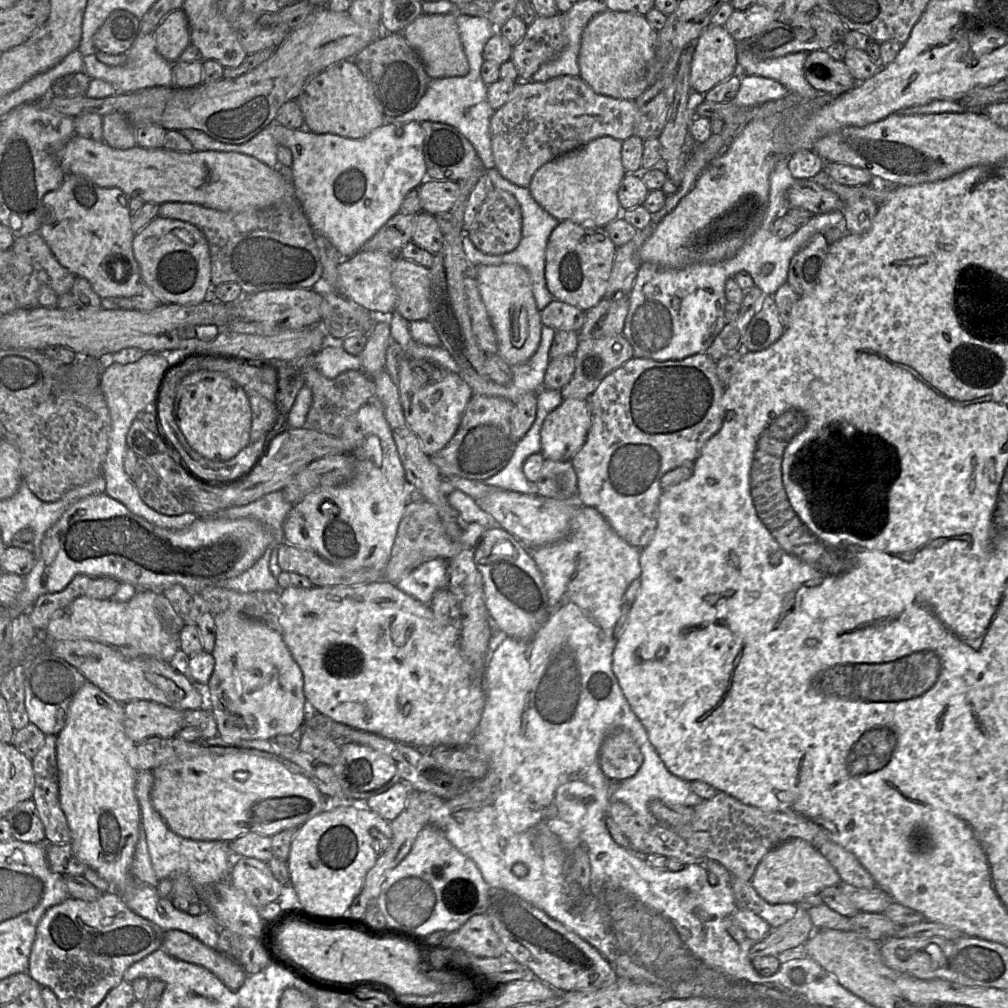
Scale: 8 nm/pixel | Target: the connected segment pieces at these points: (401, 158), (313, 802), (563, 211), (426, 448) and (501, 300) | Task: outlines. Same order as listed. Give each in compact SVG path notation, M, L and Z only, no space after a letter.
M273 121L273 137L278 145L286 146L292 152L291 181L294 186L294 197L299 203L302 211L307 217L315 234L325 236L339 251L343 259L350 258L360 250L364 244L394 215L400 212L401 204L406 195L413 189L416 189L426 178L427 168L424 158L424 131L420 122L406 121L401 123L384 123L382 126L373 130L369 135L352 139L331 133L314 133L304 131L299 128L288 128L276 121Z
M252 754L202 755L164 764L152 773L153 808L175 834L192 840L231 842L247 833L271 837L285 829L299 828L330 806L330 800L308 777L291 771L279 761Z
M604 136L562 154L536 171L529 185L530 192L558 221L605 227L622 214L618 190L627 172L622 165L621 149L622 141Z
M403 348L398 376L398 391L405 420L418 437L422 450L427 455L433 456L456 433L473 391L460 374L450 372L428 360L408 356Z
M517 264L480 265L475 267L475 273L497 338L498 354L509 366L527 362L539 347L543 327L530 274Z

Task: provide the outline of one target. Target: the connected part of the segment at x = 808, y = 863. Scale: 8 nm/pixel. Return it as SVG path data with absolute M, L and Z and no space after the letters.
M792 838L772 848L756 868L751 883L758 894L771 904L797 904L829 886L839 886L836 869L817 849L800 838Z

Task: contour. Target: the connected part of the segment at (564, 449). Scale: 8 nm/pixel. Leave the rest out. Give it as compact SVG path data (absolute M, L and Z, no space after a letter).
M564 399L548 414L541 428L541 452L545 459L571 461L585 443L591 425L588 400Z

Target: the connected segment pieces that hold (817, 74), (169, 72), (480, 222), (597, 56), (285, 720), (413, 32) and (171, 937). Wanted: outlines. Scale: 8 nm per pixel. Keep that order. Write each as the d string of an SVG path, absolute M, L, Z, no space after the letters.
M822 49L808 52L803 71L807 82L826 95L841 96L852 90L857 84L846 64L843 61L833 59Z
M139 32L130 49L125 53L126 62L120 66L108 66L98 61L94 55L83 57L84 70L91 79L103 80L111 84L117 93L132 93L151 87L172 87L173 63L165 60L156 50L154 33Z
M494 188L482 204L467 235L475 247L486 254L499 255L513 251L522 237L522 212L517 199L507 191Z
M612 10L597 14L582 32L579 77L598 94L635 100L649 87L647 70L655 56L657 35L645 15Z
M232 610L216 614L215 624L216 639L211 652L215 666L204 691L206 703L216 719L217 735L235 740L269 740L277 735L297 734L304 724L308 706L303 691L303 674L280 631Z
M421 13L407 25L402 33L406 41L418 53L430 79L465 76L469 73L469 63L454 14Z
M180 930L164 931L159 949L176 959L208 969L231 990L238 990L247 977L244 969L230 957Z

